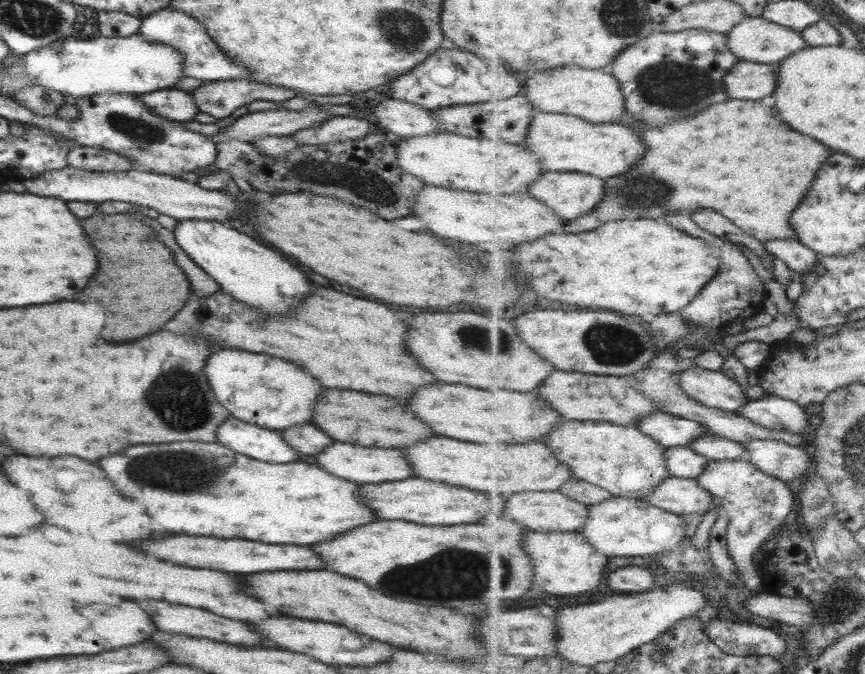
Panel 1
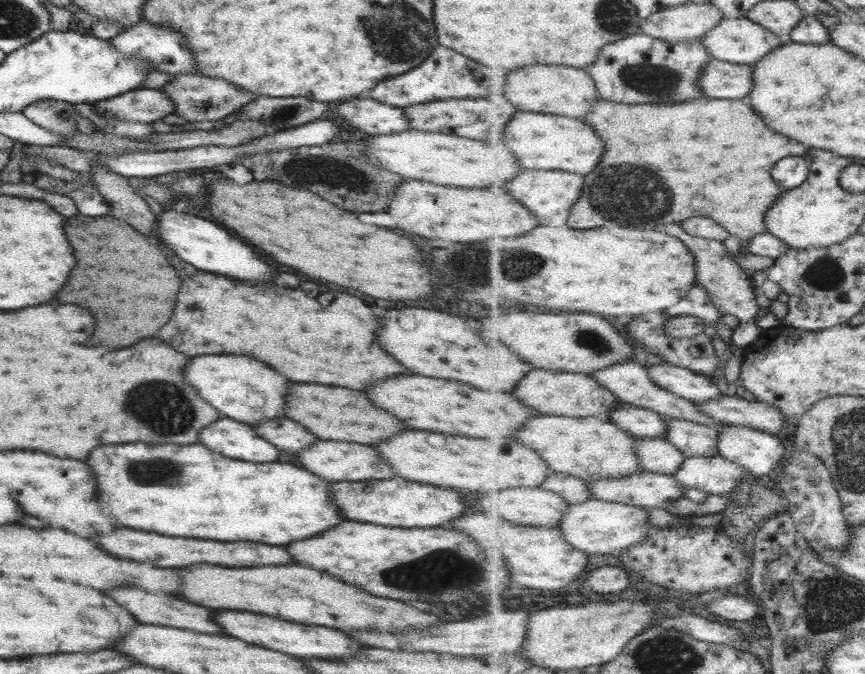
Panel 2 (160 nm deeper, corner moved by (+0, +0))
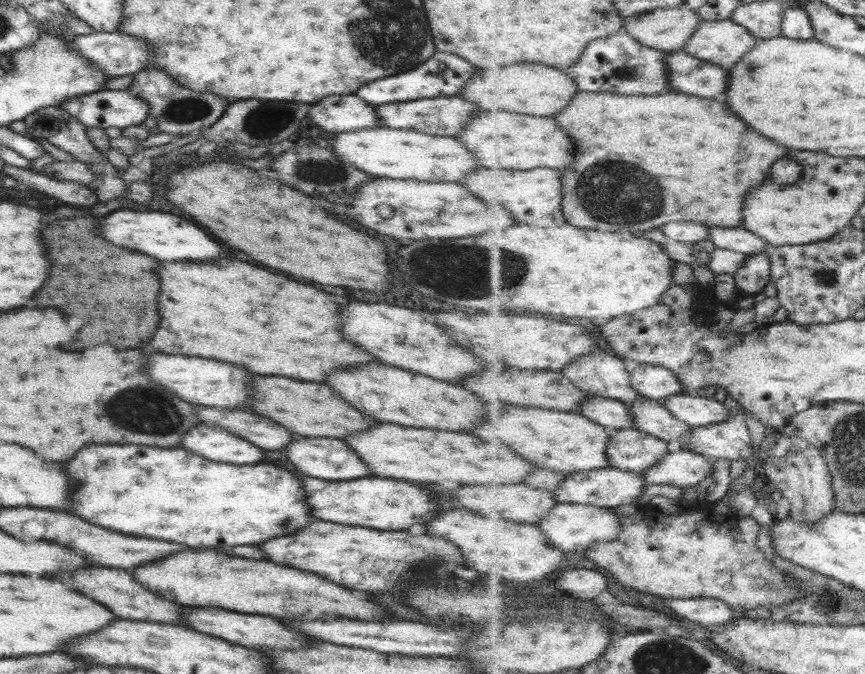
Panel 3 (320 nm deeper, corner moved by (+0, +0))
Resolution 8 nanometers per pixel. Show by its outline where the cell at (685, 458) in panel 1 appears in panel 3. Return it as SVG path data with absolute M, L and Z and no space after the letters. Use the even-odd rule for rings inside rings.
M635 427L614 429L610 431L612 439L608 442L608 457L610 466L621 470L644 472L650 466L665 460L672 446L666 440L657 438L651 433L640 431Z

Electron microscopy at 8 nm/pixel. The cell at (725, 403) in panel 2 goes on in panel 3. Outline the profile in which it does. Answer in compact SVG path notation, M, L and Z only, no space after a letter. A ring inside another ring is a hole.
M692 392L679 393L664 399L671 414L691 426L709 426L727 421L729 410L722 402Z

